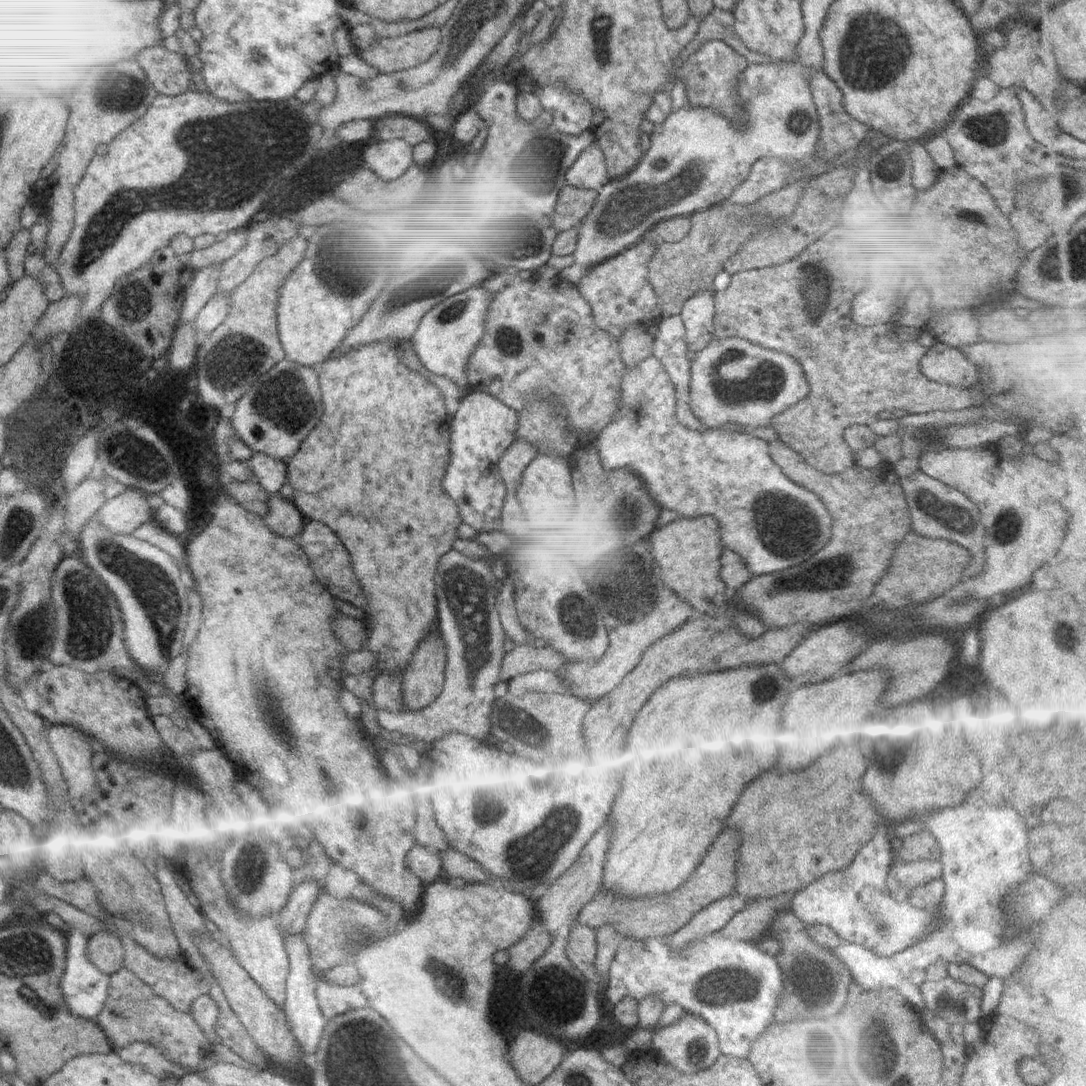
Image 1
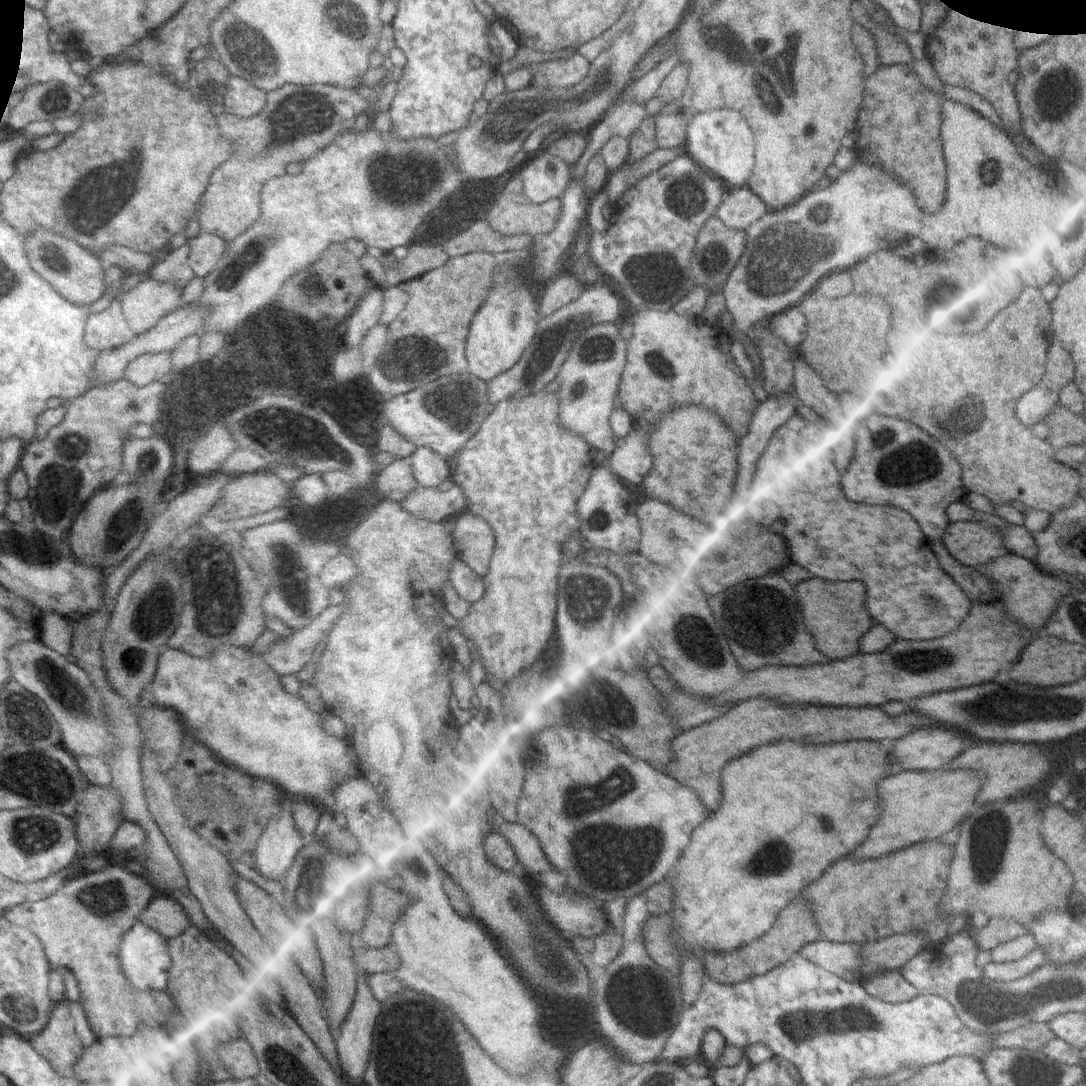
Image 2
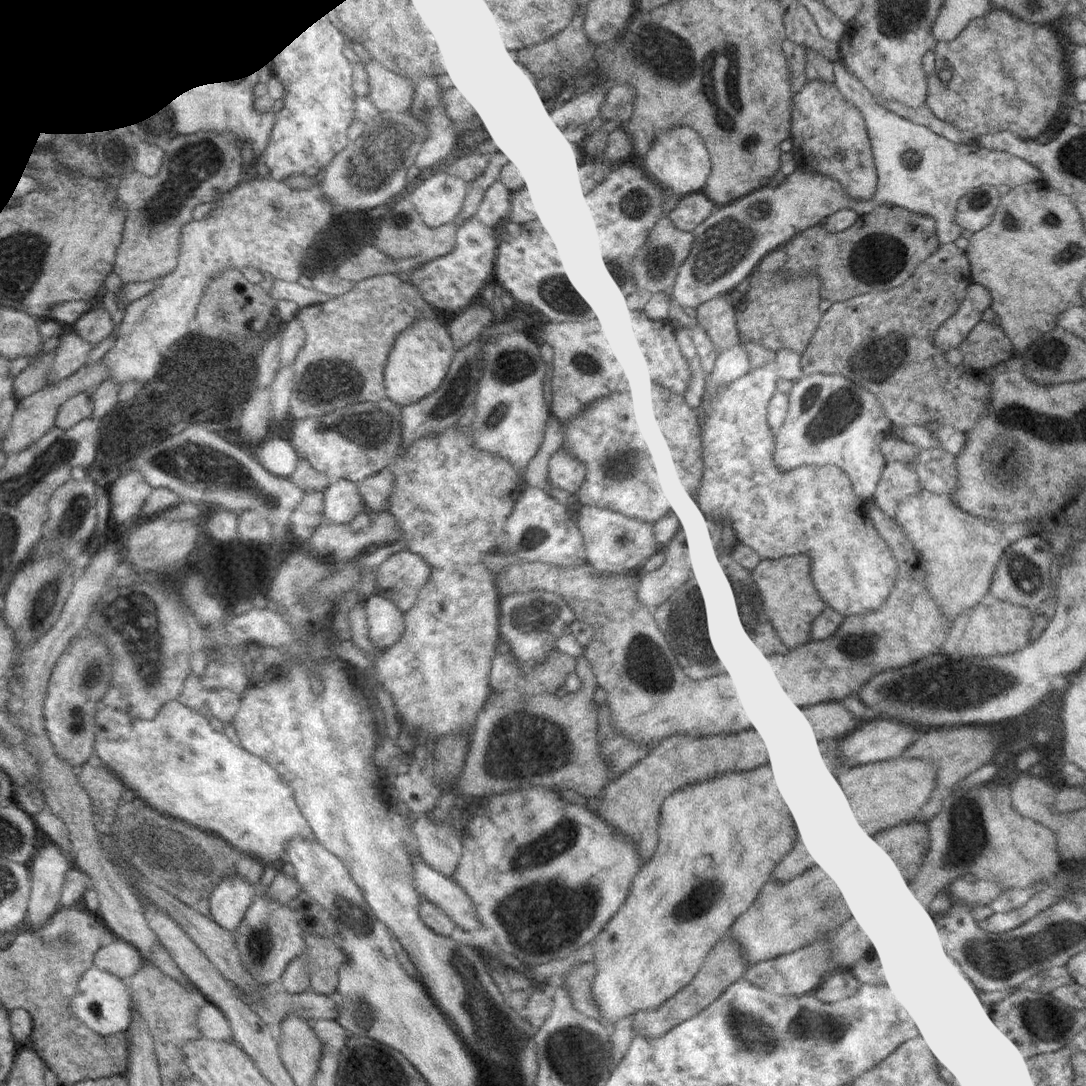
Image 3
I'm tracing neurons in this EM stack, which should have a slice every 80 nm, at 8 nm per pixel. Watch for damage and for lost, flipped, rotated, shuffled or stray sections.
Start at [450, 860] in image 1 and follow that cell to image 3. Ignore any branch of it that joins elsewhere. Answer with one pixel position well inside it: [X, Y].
[458, 906]

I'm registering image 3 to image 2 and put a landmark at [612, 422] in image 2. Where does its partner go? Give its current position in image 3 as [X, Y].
[547, 432]

